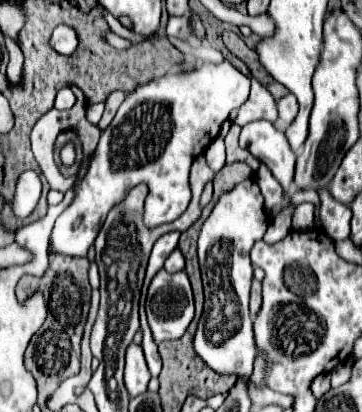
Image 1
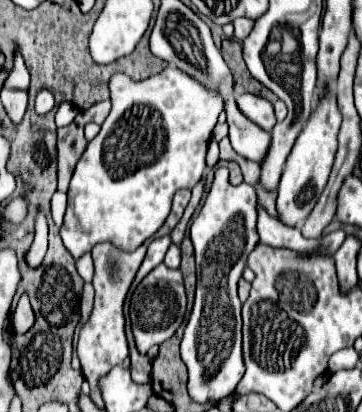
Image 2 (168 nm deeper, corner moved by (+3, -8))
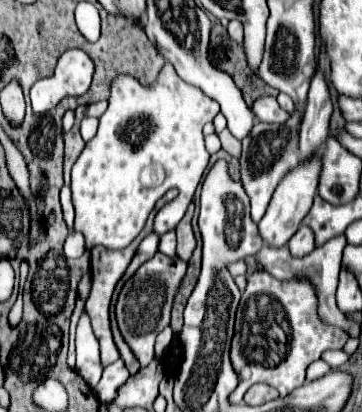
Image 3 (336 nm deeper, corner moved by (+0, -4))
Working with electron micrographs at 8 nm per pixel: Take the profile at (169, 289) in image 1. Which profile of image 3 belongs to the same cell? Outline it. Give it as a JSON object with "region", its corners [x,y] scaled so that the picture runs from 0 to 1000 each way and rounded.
{"region":[[[436,612],[425,626],[392,641],[392,650],[337,694],[337,709],[320,733],[320,772],[326,772],[326,791],[343,825],[354,830],[354,840],[365,845],[365,854],[376,859],[392,888],[425,874],[425,825],[470,786],[475,738],[508,670],[514,670],[508,631],[470,626]]]}

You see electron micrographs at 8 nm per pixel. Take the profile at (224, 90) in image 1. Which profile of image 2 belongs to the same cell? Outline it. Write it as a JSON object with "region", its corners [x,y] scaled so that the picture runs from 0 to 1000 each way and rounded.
{"region":[[[472,160],[390,199],[362,194],[351,180],[312,180],[301,223],[307,272],[279,301],[279,320],[240,350],[218,383],[185,466],[191,495],[169,578],[202,626],[218,626],[279,587],[301,587],[340,612],[367,612],[417,578],[456,539],[489,456],[533,456],[561,432],[583,316],[616,272],[616,243],[605,233],[577,228],[550,199]]]}

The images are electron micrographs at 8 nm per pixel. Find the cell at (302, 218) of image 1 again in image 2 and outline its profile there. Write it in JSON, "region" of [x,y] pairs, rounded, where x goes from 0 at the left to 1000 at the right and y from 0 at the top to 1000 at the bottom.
{"region":[[[710,456],[710,476],[715,476],[715,490],[738,505],[738,515],[749,524],[760,524],[760,466],[738,466],[727,456]]]}

